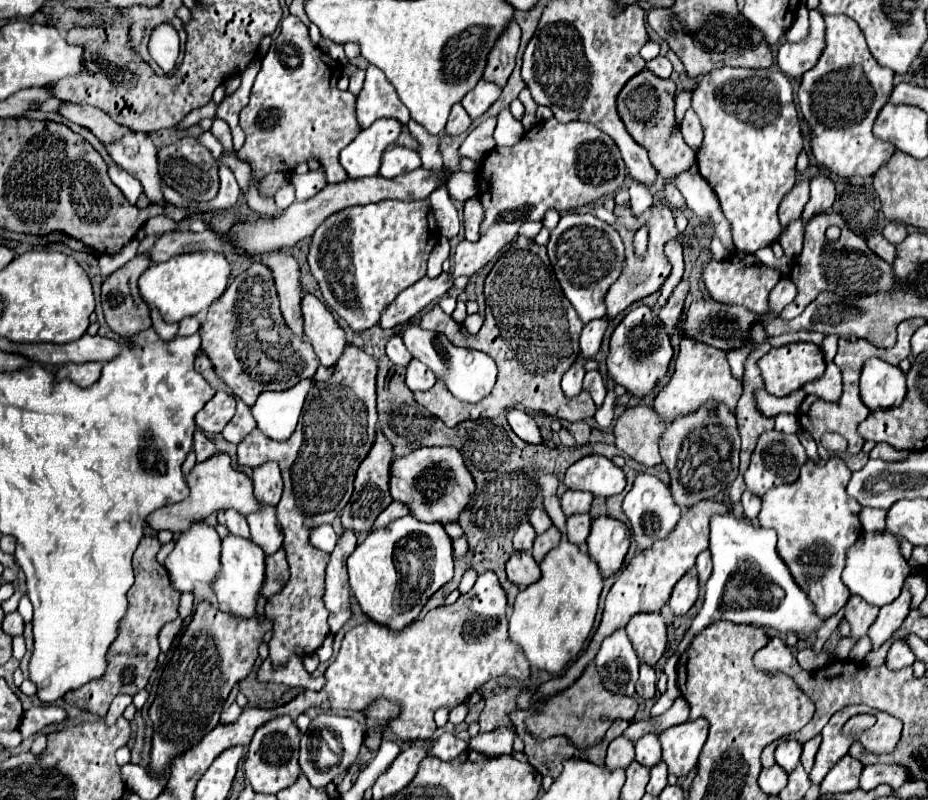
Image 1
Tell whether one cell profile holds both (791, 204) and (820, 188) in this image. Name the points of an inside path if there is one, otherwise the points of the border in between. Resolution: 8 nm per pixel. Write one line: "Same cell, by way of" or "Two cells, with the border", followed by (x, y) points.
Two cells, with the border (801, 219), (805, 204), (807, 204), (807, 202), (809, 201), (810, 196), (809, 177)

